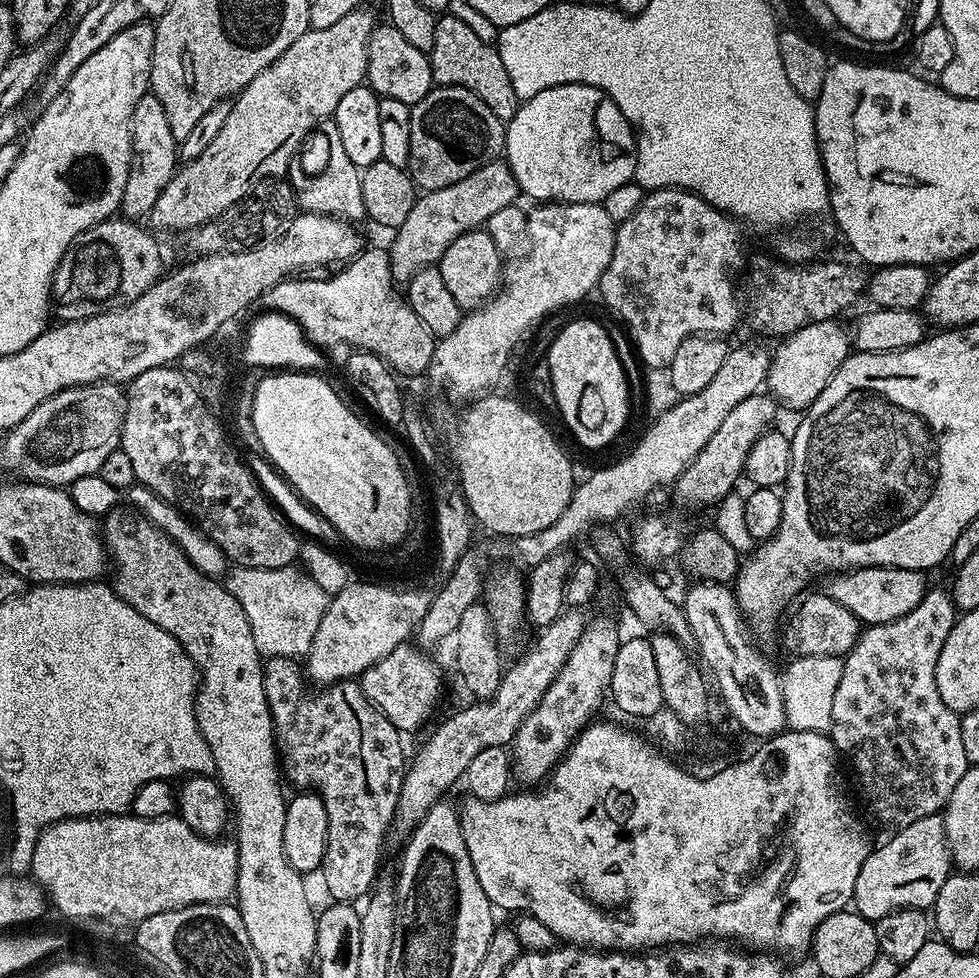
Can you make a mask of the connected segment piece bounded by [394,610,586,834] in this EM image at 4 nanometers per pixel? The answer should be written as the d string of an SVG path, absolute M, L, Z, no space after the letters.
M568 610L559 616L554 622L543 625L539 629L540 637L536 645L504 673L504 679L500 681L498 690L491 700L476 700L468 702L465 708L457 710L453 716L448 716L429 736L428 741L420 748L416 757L411 757L404 773L402 790L396 806L394 819L395 831L411 833L426 818L430 806L436 801L447 797L448 787L451 784L461 783L462 777L467 773L470 761L482 754L487 748L503 748L511 745L516 737L518 726L528 715L536 709L538 702L542 702L542 694L550 690L550 682L558 678L558 670L566 662L570 650L582 638L586 627L585 613L580 610Z

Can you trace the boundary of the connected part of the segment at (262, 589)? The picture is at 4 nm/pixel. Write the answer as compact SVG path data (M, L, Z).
M231 567L224 576L224 585L234 594L250 622L254 644L261 657L291 656L302 658L313 644L315 631L328 608L329 593L318 586L303 569Z

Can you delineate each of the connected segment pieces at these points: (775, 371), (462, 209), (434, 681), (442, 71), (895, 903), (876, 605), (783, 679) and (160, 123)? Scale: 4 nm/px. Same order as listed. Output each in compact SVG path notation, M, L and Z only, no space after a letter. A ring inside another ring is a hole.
M823 320L802 326L802 330L791 332L779 341L776 353L771 353L768 361L766 388L781 405L788 408L807 410L822 394L826 382L834 378L838 366L850 354L850 336L840 322Z
M500 158L481 164L474 174L466 174L466 178L462 178L462 182L454 182L454 186L442 186L442 190L424 192L414 202L406 222L395 229L393 236L396 237L390 247L393 280L406 282L418 270L439 265L446 246L450 246L454 238L487 225L490 217L505 206L517 203L520 195L520 187L510 166Z
M405 642L399 644L386 658L374 662L358 677L360 689L368 701L374 705L401 734L416 732L436 712L440 695L444 692L444 680L440 668L431 660L427 651Z
M451 14L441 15L437 19L434 46L428 53L428 61L432 67L432 79L437 85L462 86L478 94L478 98L482 98L482 102L494 110L499 120L506 122L514 118L519 110L522 101L514 94L514 86L506 75L506 66L502 66L496 45L482 42L482 38L478 38L478 34L474 34L466 22L458 22L458 18Z
M943 815L918 818L918 822L910 822L910 826L897 828L889 836L892 837L881 848L879 845L869 852L866 862L862 862L862 870L858 870L858 882L854 882L852 904L855 911L873 922L899 908L931 909L932 903L938 898L938 890L942 890L942 882L946 882L946 878L954 871L952 855L948 852Z
M866 566L865 568L853 568L829 575L827 577L828 585L823 585L823 592L834 602L841 606L846 606L854 618L858 618L861 625L881 624L882 622L894 622L894 618L902 618L902 614L910 614L918 602L922 602L926 591L924 584L925 573L915 568L895 568L894 566Z
M797 656L787 661L784 672L779 673L782 702L784 703L784 722L794 732L831 733L834 714L834 693L838 691L838 681L842 678L843 659L839 656Z
M151 94L138 98L138 102L134 105L134 114L130 118L130 134L132 161L130 174L126 174L126 188L122 190L120 212L129 220L139 221L147 217L154 202L158 202L158 194L176 173L178 142L170 132L166 110L162 110L162 102L158 102L158 98Z

